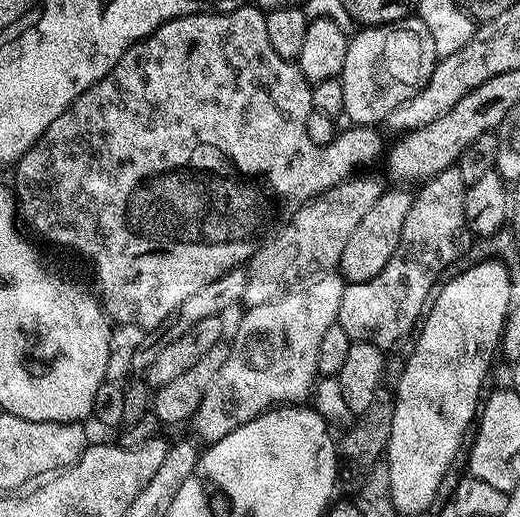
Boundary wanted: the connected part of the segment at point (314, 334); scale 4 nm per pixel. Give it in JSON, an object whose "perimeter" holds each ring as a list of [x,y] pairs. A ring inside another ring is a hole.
{"perimeter":[[[340,272],[314,276],[308,283],[280,293],[267,303],[248,306],[229,345],[227,363],[215,375],[215,383],[199,403],[197,433],[212,443],[231,435],[241,425],[286,403],[301,403],[314,392],[319,374],[319,343],[327,327],[337,324],[346,280]]]}

